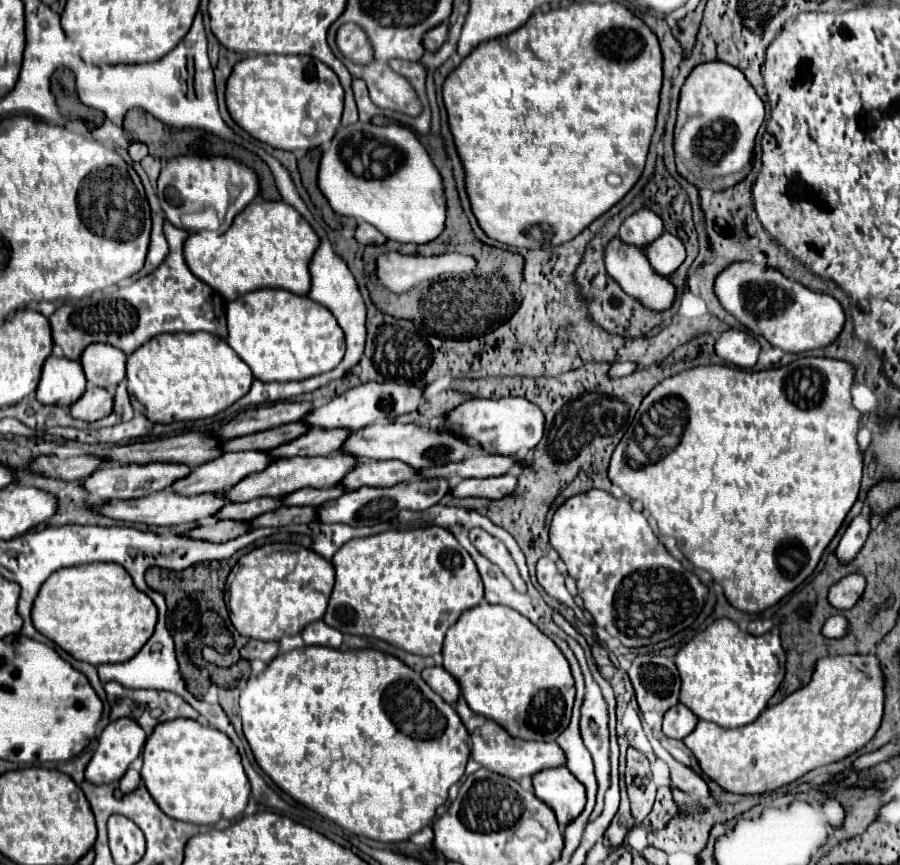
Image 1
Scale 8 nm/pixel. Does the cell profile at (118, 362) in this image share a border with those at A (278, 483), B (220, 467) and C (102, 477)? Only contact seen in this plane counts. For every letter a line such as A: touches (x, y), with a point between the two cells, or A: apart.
A: apart
B: apart
C: apart

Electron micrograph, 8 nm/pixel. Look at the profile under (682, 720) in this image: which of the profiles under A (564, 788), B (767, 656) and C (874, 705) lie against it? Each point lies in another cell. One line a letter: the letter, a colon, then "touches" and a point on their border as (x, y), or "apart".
A: apart
B: touches (690, 710)
C: touches (692, 731)

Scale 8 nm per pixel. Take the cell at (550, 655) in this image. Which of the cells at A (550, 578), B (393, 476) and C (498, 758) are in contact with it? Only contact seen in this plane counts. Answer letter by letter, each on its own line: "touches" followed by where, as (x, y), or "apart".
A: apart
B: apart
C: touches (500, 725)

